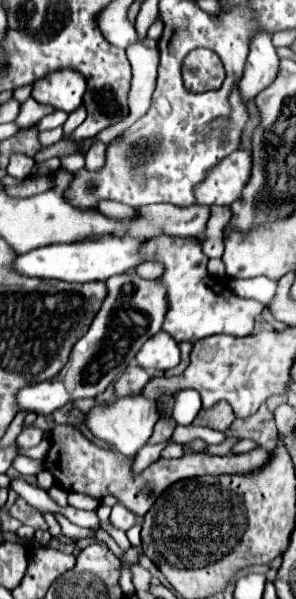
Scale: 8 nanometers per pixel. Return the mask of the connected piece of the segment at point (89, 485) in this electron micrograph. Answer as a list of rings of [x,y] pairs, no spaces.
[[[58,425],[52,429],[52,441],[50,441],[50,451],[44,459],[46,471],[50,471],[56,479],[56,483],[66,489],[66,491],[80,491],[88,493],[92,497],[106,497],[114,495],[118,501],[130,509],[134,515],[146,515],[146,511],[154,505],[158,495],[170,487],[174,481],[188,479],[188,477],[202,477],[202,475],[222,475],[222,473],[246,473],[250,469],[258,469],[258,465],[264,465],[268,461],[268,451],[264,449],[254,449],[248,453],[240,455],[226,455],[226,457],[214,457],[214,455],[184,455],[174,461],[156,461],[142,473],[134,475],[130,471],[132,459],[122,457],[122,453],[114,453],[114,449],[102,449],[96,447],[92,441],[88,441],[80,431]]]

